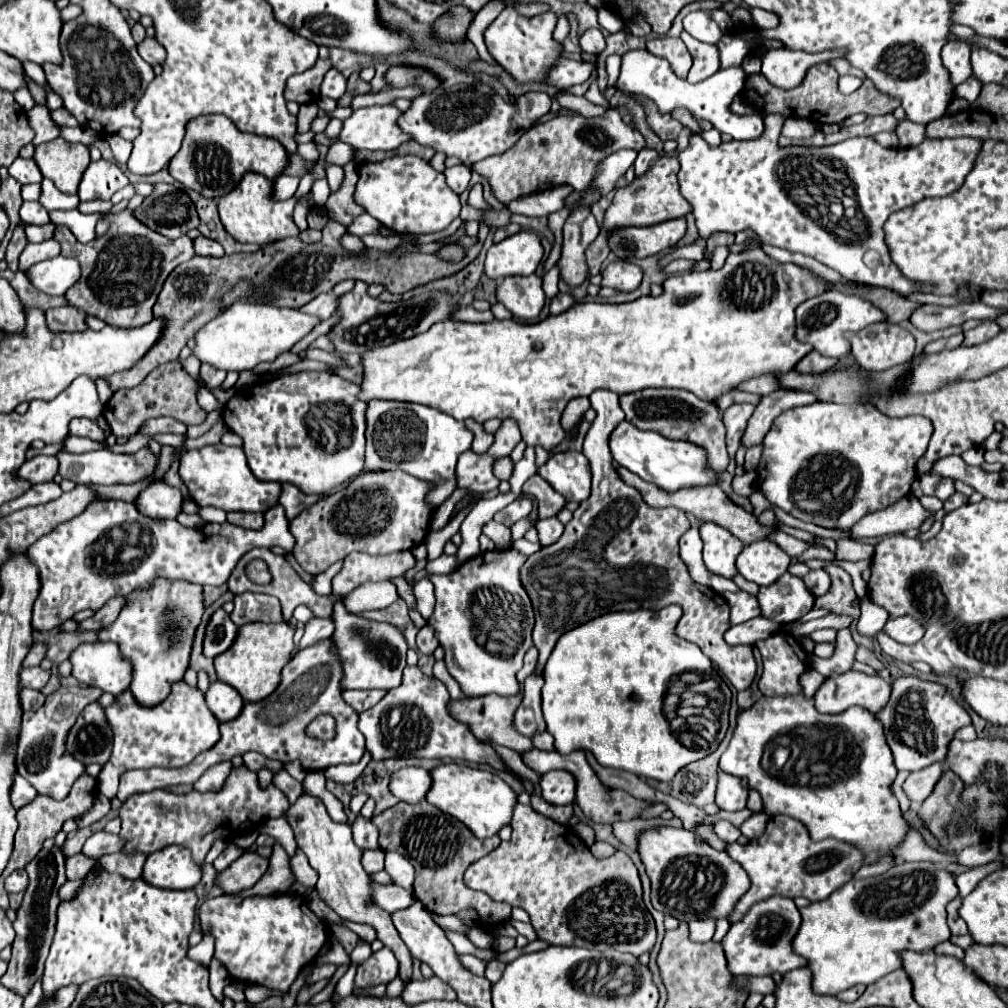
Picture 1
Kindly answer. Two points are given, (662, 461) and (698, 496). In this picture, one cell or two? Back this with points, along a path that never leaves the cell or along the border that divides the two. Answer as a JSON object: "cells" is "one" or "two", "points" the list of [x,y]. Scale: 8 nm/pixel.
{"cells":"two","points":[[640,478],[644,482],[654,483],[657,487],[660,487],[660,490],[672,493],[680,489],[690,489],[696,486],[718,486]]}

